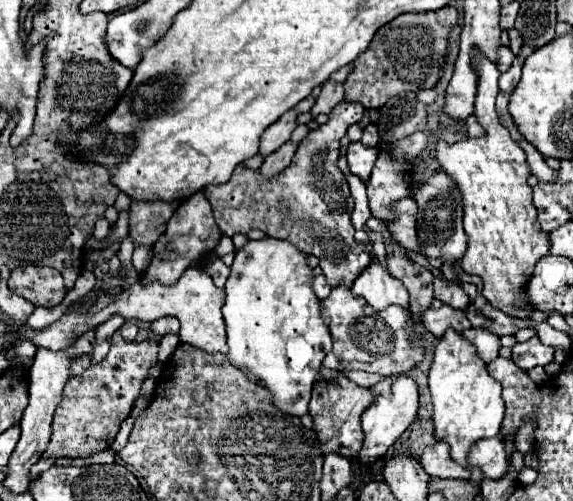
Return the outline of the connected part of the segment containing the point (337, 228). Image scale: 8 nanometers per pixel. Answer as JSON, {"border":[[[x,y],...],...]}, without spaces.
{"border":[[[359,102],[337,104],[329,114],[327,124],[309,130],[291,164],[273,180],[259,180],[253,170],[237,166],[225,184],[207,186],[205,196],[213,206],[219,230],[225,236],[263,230],[267,236],[289,240],[301,252],[319,258],[319,268],[331,288],[339,284],[351,288],[357,276],[371,264],[371,256],[365,252],[365,246],[357,244],[353,238],[355,228],[349,218],[353,198],[337,160],[341,156],[339,140],[351,124],[361,122],[363,112],[365,108]]]}

